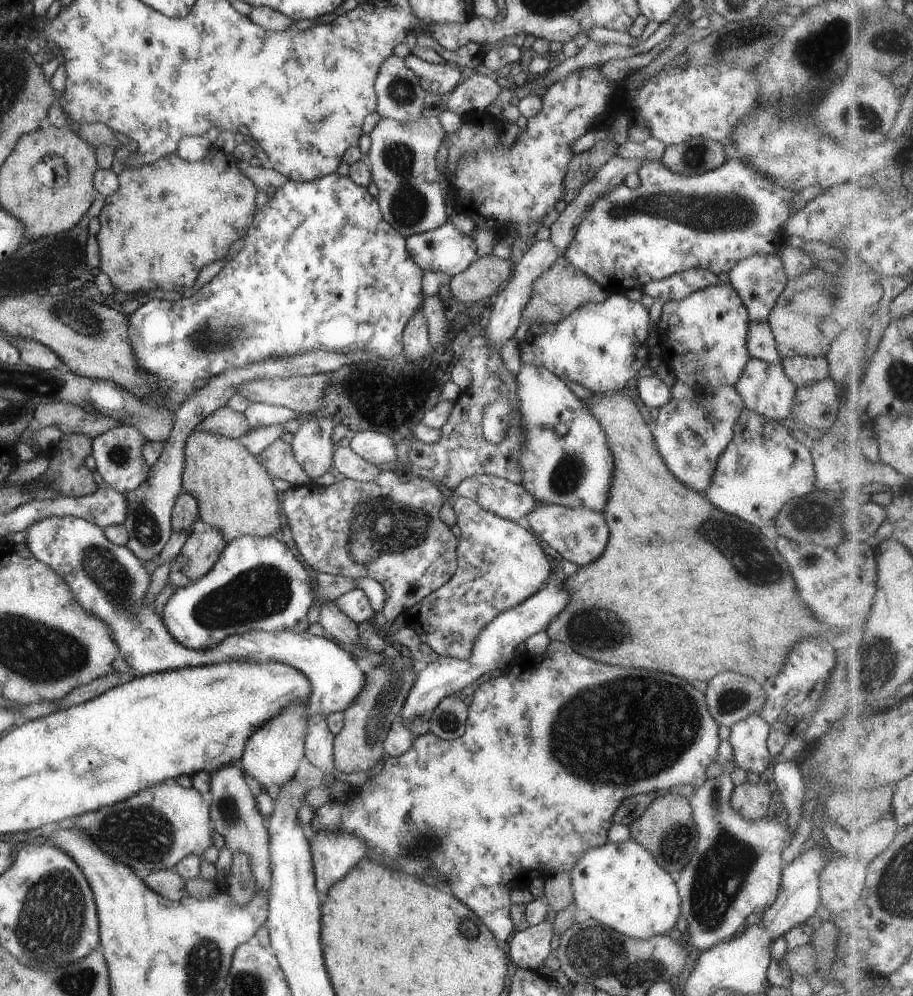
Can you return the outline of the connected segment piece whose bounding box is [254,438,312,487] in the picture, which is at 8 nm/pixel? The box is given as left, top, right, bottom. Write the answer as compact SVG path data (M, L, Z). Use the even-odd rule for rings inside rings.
M280 438L275 439L254 457L264 466L272 479L285 480L291 487L306 485L312 481L294 459L292 446Z

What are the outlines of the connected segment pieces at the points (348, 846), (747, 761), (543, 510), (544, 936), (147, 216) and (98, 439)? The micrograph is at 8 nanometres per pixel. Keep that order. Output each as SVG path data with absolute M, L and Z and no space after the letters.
M319 829L308 832L315 888L320 896L341 880L366 854L366 844L343 831Z
M757 713L730 726L728 741L734 764L750 777L758 776L769 766L772 758L766 747L769 731L769 725Z
M541 503L527 511L520 523L535 532L543 542L547 542L563 560L569 560L578 567L597 560L608 541L608 526L603 514L589 509Z
M541 921L517 931L508 941L507 956L515 969L537 971L554 944L554 932L551 922Z
M131 140L114 150L110 169L117 175L118 184L117 190L104 198L97 216L100 227L95 238L99 264L94 272L107 274L113 286L127 294L155 288L185 292L193 286L203 266L225 257L231 244L247 232L256 208L253 201L256 186L239 170L240 162L222 151L218 144L212 145L193 162L181 160L171 152L151 164L129 168L125 166L125 160L135 148L136 142Z
M121 425L111 427L101 434L92 438L92 454L95 469L100 474L104 484L111 487L115 492L133 490L139 483L142 483L147 474L148 466L141 458L141 444L147 442L140 430L134 426Z

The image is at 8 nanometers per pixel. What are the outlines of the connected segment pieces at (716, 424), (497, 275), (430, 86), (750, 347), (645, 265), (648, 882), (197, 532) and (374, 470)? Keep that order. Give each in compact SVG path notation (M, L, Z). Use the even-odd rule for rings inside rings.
M728 386L714 389L710 396L703 390L696 390L691 400L671 398L662 404L650 427L668 471L687 488L702 493L712 477L719 453L733 436L733 423L744 408L737 391Z
M493 253L477 257L463 272L452 276L449 281L448 288L451 294L450 300L459 302L478 302L482 298L493 298L497 291L510 278L514 261L510 259L501 259L493 255Z
M411 53L402 59L405 66L417 76L420 87L426 92L427 97L451 92L452 88L459 82L460 69L452 64L429 63Z
M766 320L748 322L746 349L751 359L766 363L779 363L783 360L777 352L776 344L769 323Z
M733 157L714 169L691 176L674 173L668 168L665 168L661 161L643 159L636 174L640 180L637 188L629 189L623 182L593 201L591 208L587 208L587 210L583 212L583 218L579 220L579 224L577 224L577 228L575 228L575 236L573 236L571 242L568 244L568 250L563 254L563 256L567 257L568 263L571 264L573 268L576 268L579 272L584 272L589 280L594 280L606 291L611 290L611 292L623 294L631 288L640 289L649 281L658 281L688 268L705 269L716 275L719 272L728 273L737 262L752 254L774 255L780 258L783 248L786 247L783 236L780 236L782 234L780 228L794 213L791 201L799 190L794 192L791 187L780 187L777 183L773 183L769 177L764 177L756 173L751 167L747 167L741 159Z
M629 838L619 843L607 841L598 847L589 848L579 857L579 862L569 871L571 874L575 906L585 910L591 919L628 937L646 939L653 935L668 934L680 914L680 896L676 882L661 868L651 853L635 840Z
M200 526L191 531L179 554L170 562L168 583L172 590L187 586L216 563L227 543L214 528Z
M335 446L331 470L340 478L355 479L356 481L370 481L381 472L377 465L363 460L348 446Z

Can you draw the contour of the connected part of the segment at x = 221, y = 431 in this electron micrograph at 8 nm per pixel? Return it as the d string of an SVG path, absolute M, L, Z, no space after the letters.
M227 405L217 407L199 421L195 426L195 430L203 431L211 434L226 436L230 439L237 439L240 435L250 432L252 429L245 420L245 417L236 411L233 411Z

